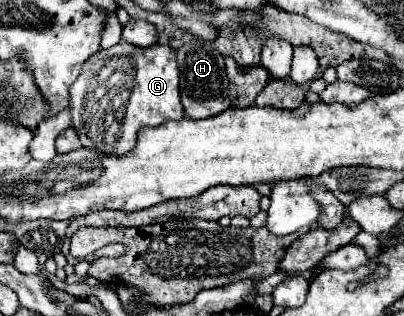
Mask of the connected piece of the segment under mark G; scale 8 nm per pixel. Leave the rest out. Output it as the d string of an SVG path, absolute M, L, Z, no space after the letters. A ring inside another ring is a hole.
M120 42L112 48L98 50L84 62L80 76L70 86L72 126L82 146L106 156L126 156L136 148L140 128L182 120L184 110L178 82L176 52L166 44L138 48Z

